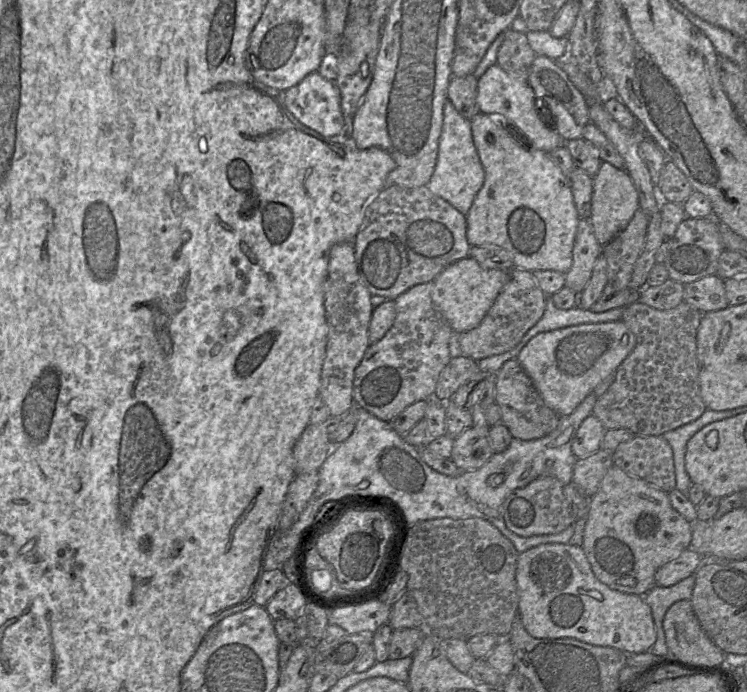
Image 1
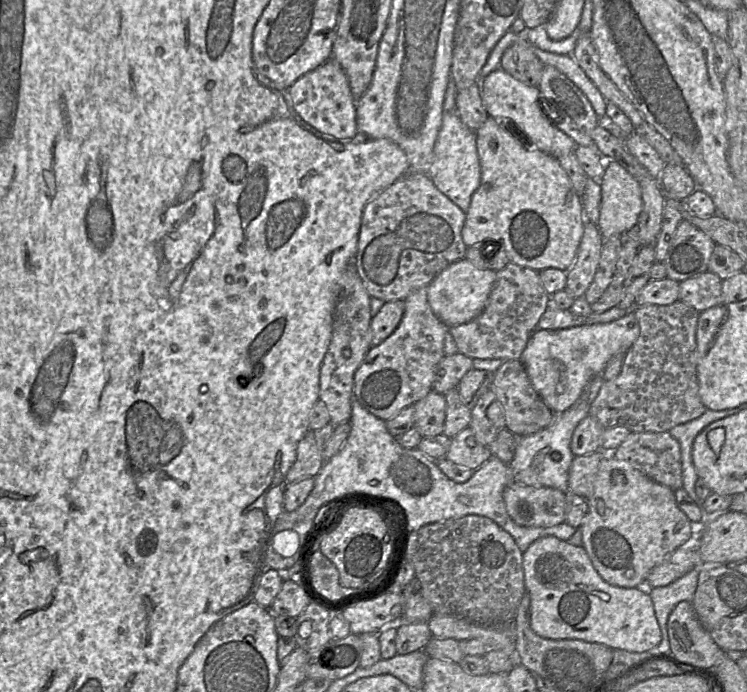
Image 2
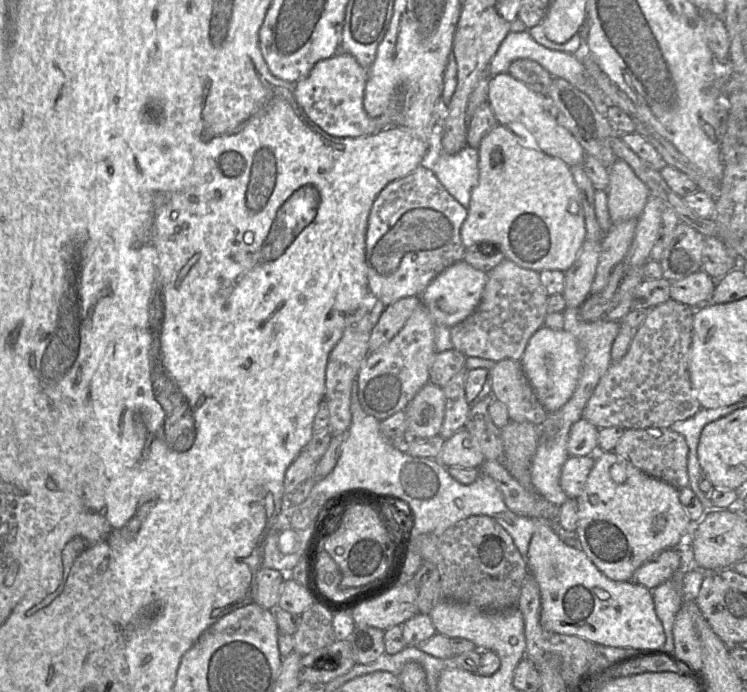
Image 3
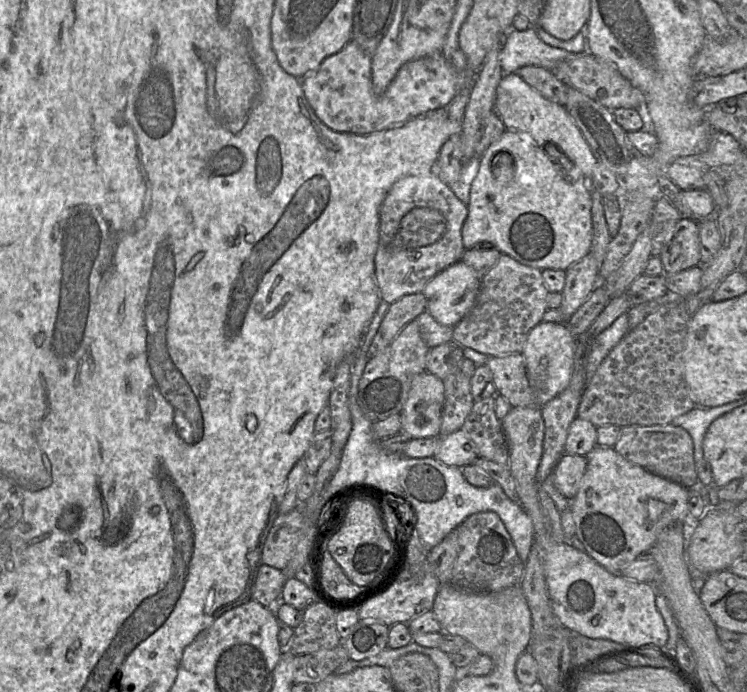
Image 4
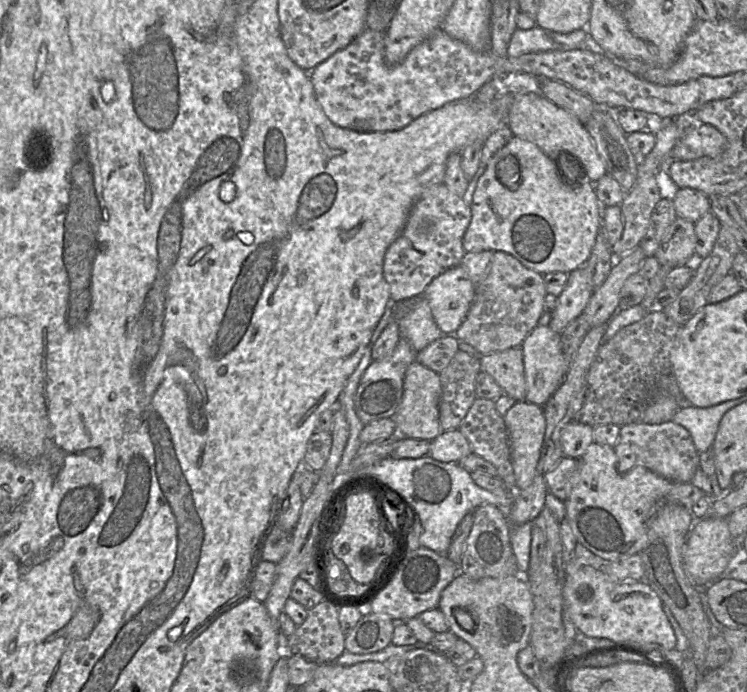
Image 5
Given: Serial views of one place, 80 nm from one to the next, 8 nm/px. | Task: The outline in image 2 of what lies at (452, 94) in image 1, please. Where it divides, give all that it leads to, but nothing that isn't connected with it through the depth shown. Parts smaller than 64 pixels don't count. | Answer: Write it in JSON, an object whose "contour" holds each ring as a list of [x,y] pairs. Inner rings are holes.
{"contour":[[[480,81],[457,91],[456,112],[465,125],[476,131],[489,117],[480,95]]]}

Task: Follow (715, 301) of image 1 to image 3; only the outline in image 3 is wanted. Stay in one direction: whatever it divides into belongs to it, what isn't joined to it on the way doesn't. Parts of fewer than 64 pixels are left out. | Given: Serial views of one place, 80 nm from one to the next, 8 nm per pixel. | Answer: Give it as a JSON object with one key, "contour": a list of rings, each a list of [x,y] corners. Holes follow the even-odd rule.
{"contour":[[[700,269],[683,279],[672,281],[670,297],[697,309],[712,301],[717,281]]]}

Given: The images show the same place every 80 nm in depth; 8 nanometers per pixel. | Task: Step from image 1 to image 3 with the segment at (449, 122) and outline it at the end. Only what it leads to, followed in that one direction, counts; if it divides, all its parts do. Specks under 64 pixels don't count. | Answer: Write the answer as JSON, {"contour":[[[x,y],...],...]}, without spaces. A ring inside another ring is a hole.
{"contour":[[[469,145],[455,154],[442,151],[432,157],[431,168],[446,190],[465,208],[479,177],[479,152]]]}

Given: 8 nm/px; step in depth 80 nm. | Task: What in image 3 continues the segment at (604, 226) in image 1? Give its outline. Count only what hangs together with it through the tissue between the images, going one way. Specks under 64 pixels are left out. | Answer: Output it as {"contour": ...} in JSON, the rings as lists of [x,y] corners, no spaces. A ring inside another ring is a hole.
{"contour":[[[616,159],[608,168],[609,184],[606,188],[608,210],[612,225],[632,218],[638,218],[651,194],[648,186],[635,174],[624,160]]]}

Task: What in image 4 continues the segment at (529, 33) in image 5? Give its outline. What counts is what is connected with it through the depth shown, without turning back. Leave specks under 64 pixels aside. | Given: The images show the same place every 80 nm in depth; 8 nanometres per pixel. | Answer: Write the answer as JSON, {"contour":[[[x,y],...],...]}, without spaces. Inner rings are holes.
{"contour":[[[537,26],[524,31],[510,29],[504,38],[499,60],[504,74],[517,73],[523,66],[533,65],[553,70],[568,58],[568,51],[544,43],[538,36]]]}

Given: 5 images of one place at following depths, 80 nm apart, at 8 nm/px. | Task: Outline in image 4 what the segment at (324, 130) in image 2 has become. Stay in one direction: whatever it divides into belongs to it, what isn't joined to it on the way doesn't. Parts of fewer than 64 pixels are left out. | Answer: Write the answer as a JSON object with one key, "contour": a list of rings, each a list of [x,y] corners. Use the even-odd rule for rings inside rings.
{"contour":[[[355,42],[325,58],[320,66],[301,80],[306,100],[319,120],[336,132],[370,134],[396,127],[428,111],[446,108],[464,87],[472,87],[476,74],[458,71],[442,53],[406,62],[386,91],[375,95],[371,87],[371,59]]]}

